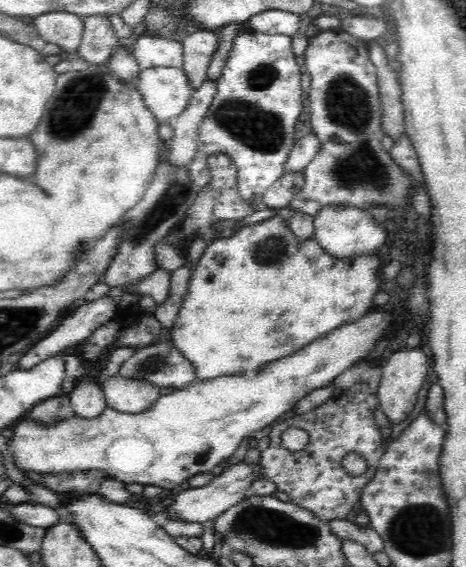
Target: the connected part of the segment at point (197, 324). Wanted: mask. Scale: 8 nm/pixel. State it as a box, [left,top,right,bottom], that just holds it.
[165,216,385,381]

